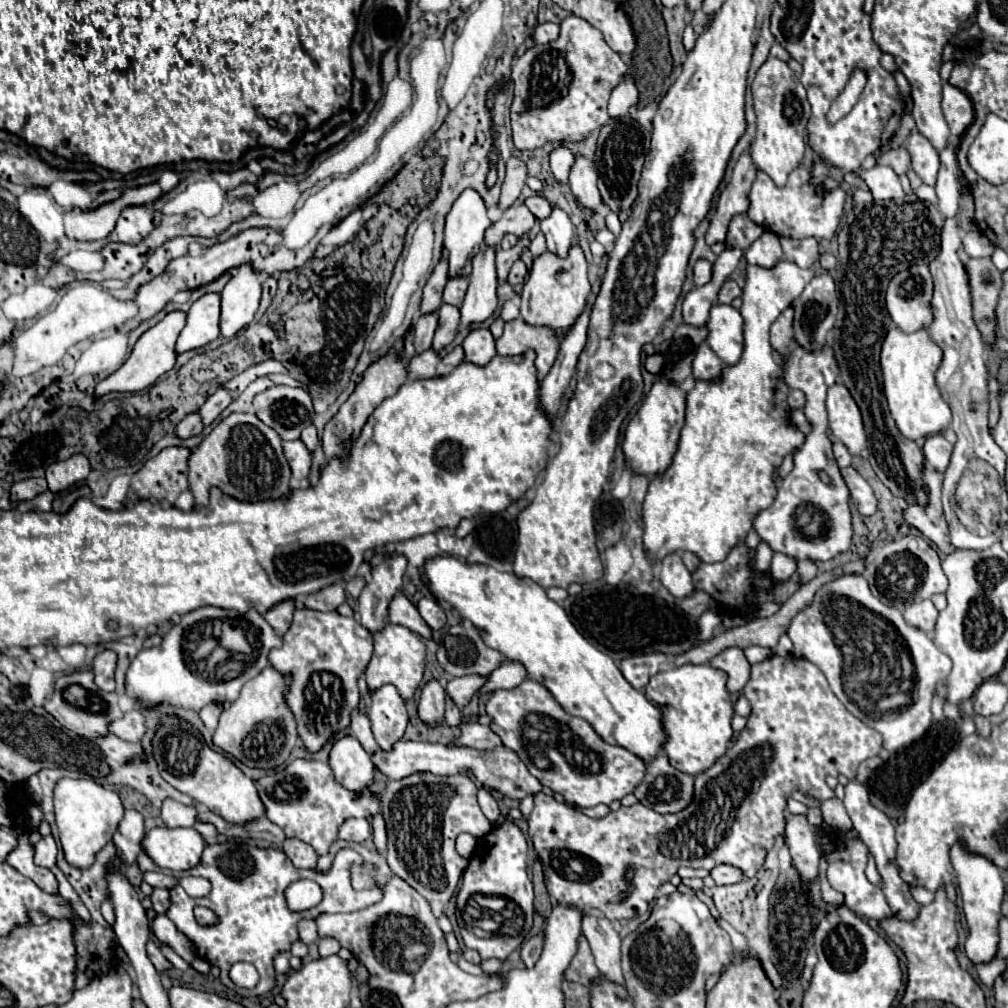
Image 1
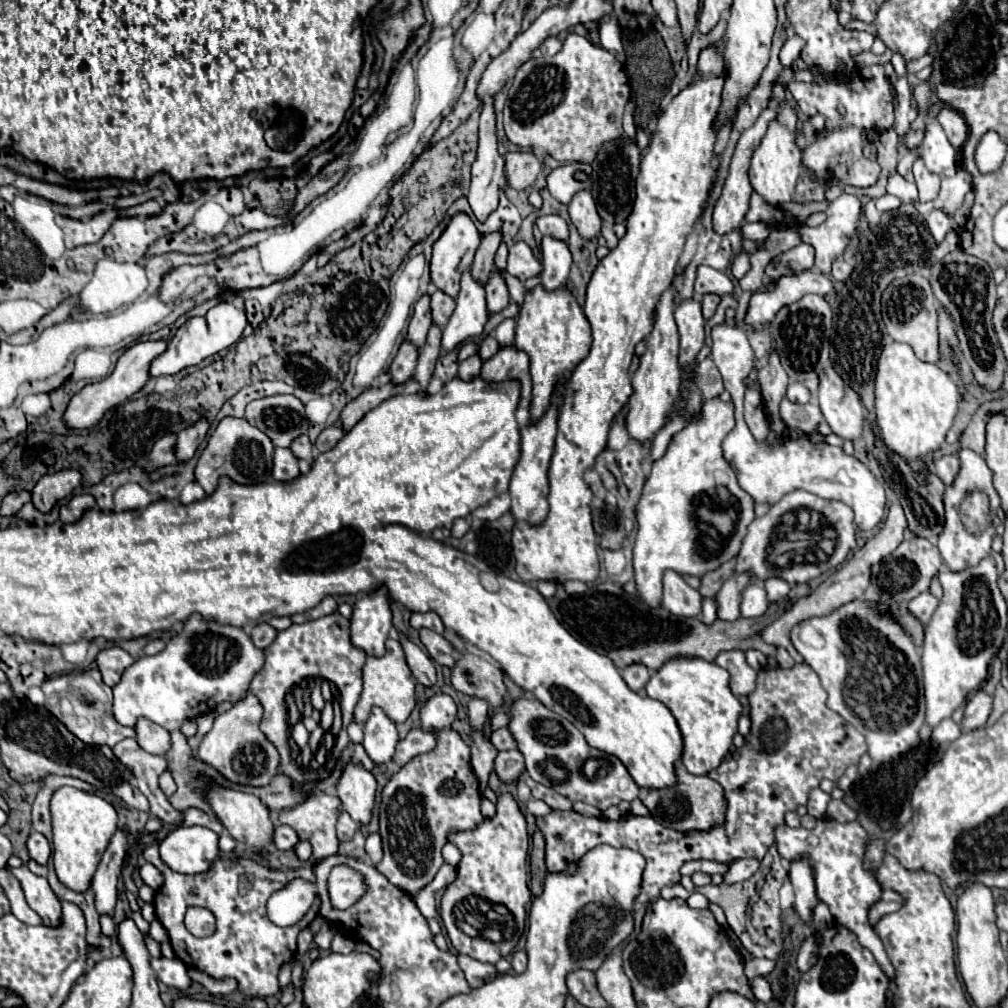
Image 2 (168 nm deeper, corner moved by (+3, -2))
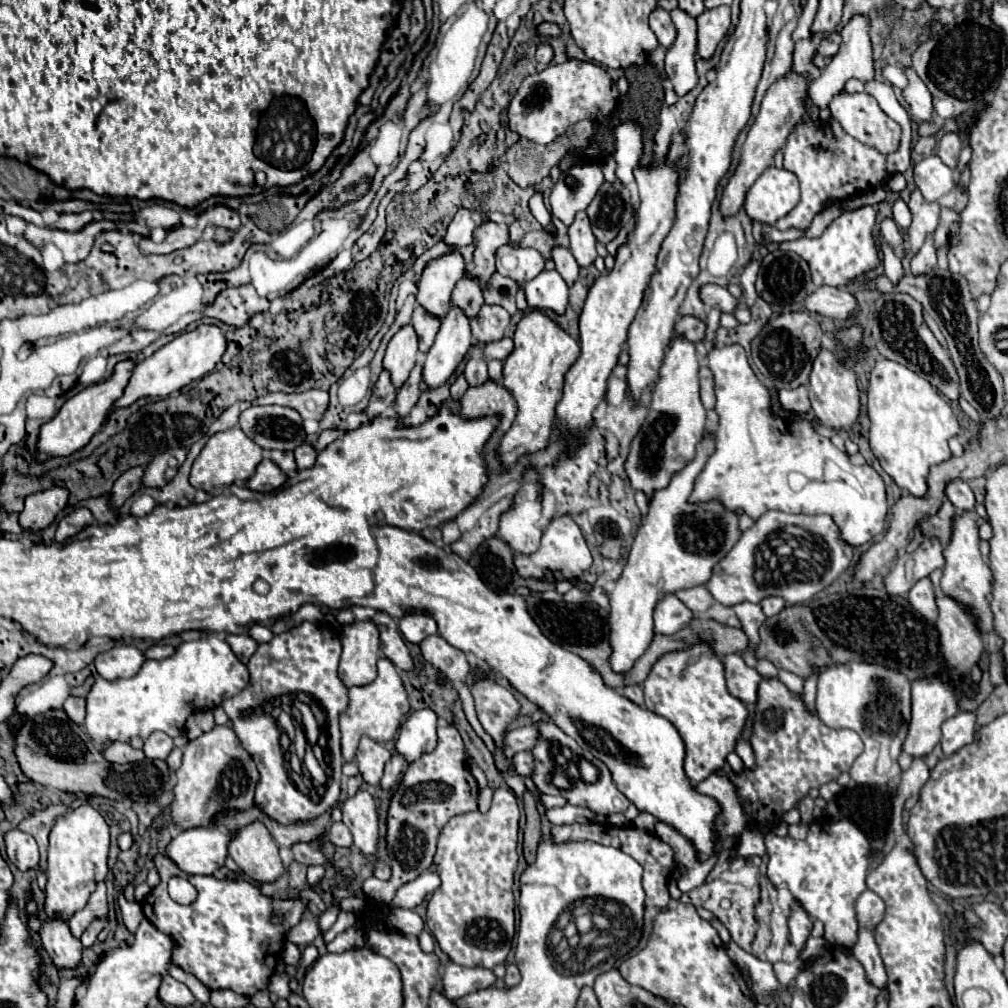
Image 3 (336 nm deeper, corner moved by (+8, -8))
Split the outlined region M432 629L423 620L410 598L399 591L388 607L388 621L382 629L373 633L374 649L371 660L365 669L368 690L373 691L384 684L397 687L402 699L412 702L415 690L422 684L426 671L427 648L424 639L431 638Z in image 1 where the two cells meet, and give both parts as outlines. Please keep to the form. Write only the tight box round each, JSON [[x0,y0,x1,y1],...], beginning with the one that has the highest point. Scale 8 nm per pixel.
[[387,591,432,639],[365,622,427,702]]

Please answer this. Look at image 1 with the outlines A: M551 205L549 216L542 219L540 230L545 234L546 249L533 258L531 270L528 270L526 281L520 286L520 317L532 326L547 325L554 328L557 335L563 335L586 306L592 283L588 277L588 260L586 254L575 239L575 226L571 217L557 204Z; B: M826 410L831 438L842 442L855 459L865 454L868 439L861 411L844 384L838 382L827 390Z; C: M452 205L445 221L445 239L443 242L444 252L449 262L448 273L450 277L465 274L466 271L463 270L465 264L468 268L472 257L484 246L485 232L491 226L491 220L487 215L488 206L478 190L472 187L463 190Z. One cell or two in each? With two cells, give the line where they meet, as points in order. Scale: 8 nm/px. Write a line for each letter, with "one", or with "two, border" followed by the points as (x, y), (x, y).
A: two, border (574, 237), (563, 256), (546, 249)
B: one
C: one

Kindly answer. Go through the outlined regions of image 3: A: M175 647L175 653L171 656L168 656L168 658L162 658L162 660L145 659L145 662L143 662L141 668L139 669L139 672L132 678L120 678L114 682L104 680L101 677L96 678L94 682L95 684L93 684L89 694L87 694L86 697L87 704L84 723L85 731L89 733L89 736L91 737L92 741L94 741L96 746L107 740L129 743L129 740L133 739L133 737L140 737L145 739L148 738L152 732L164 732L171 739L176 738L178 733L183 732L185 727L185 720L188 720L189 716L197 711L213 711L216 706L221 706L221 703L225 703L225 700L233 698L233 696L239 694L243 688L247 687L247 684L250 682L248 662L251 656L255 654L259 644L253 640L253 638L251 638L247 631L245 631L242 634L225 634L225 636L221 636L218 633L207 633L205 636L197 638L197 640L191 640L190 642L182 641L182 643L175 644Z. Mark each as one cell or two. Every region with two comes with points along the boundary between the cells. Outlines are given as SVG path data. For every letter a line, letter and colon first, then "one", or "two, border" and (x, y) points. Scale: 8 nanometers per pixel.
A: two, border (223, 636), (232, 651), (247, 665)

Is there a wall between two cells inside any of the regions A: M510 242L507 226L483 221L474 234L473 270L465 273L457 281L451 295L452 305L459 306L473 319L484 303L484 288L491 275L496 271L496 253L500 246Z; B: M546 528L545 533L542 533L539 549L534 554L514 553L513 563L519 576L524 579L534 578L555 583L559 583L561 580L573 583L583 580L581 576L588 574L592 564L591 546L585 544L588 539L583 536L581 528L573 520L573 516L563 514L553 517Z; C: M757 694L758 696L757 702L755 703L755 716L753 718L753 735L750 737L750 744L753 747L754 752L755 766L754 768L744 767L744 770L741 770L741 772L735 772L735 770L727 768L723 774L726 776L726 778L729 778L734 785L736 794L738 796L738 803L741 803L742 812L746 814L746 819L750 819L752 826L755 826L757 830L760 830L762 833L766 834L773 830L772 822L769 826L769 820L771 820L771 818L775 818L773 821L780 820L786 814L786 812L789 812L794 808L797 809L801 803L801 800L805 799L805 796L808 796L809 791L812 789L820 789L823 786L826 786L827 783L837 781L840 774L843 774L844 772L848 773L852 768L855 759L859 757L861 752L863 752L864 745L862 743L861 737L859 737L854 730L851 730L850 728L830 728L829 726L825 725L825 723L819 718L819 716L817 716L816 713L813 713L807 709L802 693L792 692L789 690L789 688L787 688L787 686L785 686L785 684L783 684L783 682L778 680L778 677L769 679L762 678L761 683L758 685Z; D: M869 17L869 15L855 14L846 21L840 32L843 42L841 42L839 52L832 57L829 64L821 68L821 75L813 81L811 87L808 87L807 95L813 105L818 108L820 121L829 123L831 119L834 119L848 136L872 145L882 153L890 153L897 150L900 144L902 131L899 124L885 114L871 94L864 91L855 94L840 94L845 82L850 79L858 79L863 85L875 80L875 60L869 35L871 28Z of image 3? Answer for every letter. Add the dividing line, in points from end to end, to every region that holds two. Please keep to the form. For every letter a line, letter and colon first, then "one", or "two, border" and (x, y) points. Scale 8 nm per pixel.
A: two, border (468, 274), (475, 275), (483, 289)
B: one
C: one
D: two, border (839, 94), (836, 94), (829, 103), (832, 118)

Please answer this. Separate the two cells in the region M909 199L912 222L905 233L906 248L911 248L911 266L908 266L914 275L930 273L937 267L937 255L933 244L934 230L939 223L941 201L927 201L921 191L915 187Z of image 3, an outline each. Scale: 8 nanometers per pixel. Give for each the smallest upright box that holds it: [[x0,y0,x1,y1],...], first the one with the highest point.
[[905,187,942,254],[908,234,937,275]]

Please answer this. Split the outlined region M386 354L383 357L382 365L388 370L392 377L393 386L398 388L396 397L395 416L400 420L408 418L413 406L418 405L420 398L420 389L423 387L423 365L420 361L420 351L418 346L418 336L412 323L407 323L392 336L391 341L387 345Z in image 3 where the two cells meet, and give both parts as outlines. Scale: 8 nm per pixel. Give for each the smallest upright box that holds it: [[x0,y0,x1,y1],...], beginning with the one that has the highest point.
[[382,324,420,389],[395,361,423,420]]

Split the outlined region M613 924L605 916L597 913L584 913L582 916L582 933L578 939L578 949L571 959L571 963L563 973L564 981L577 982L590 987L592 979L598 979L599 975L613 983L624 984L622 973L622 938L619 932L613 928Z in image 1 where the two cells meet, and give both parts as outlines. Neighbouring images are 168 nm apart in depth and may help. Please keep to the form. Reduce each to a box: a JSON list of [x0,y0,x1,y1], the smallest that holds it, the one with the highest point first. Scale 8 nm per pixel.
[[582,913,624,984],[563,933,600,987]]

